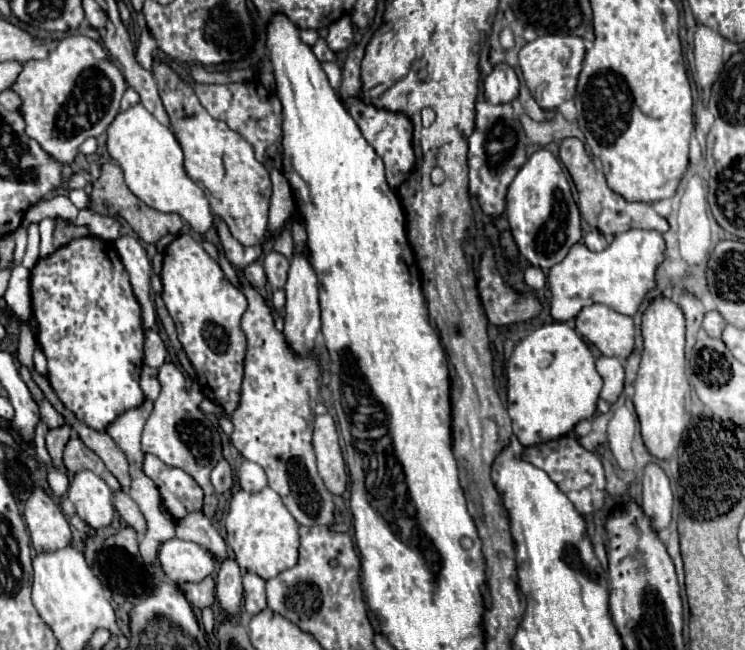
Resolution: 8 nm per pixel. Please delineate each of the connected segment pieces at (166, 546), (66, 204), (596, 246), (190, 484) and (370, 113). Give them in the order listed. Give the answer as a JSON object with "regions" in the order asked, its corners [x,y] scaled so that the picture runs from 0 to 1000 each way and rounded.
{"regions":[[[[242,828],[220,834],[212,862],[220,883],[239,902],[247,895],[271,895],[290,877],[287,858],[271,840]]],[[[72,302],[67,308],[46,314],[35,326],[35,332],[30,338],[30,348],[38,351],[43,342],[54,342],[56,335],[64,335],[64,332],[83,332],[83,335],[99,342],[99,335],[105,332],[105,320],[94,311],[91,302]]],[[[795,354],[784,363],[784,375],[789,378],[789,385],[795,388],[808,388],[813,382],[813,366],[803,357],[803,354]]],[[[193,698],[193,729],[212,748],[220,782],[234,800],[255,788],[271,788],[271,751],[242,720],[220,714],[207,698]]],[[[478,148],[464,151],[462,157],[464,157],[470,178],[478,185],[489,212],[494,215],[494,222],[515,246],[518,277],[521,277],[523,289],[532,295],[540,286],[540,280],[550,271],[556,249],[558,249],[556,231],[553,231],[553,188],[550,188],[550,182],[540,172],[523,172],[523,169],[515,169],[515,166],[505,166],[502,160],[491,160],[486,151],[478,151]]]]}

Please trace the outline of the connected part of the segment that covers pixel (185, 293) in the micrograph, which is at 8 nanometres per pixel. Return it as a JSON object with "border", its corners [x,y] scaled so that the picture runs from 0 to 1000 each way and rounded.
{"border":[[[255,360],[239,363],[220,388],[217,458],[236,495],[239,520],[250,548],[260,560],[266,591],[277,612],[298,625],[306,637],[322,618],[325,563],[330,545],[330,517],[322,508],[322,489],[330,480],[330,455],[309,437],[298,412]]]}

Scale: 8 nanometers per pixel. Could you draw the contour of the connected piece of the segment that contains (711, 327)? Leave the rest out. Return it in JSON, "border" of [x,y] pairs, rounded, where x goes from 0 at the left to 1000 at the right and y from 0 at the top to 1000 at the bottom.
{"border":[[[958,477],[958,480],[950,480],[950,483],[948,483],[948,489],[945,489],[945,508],[948,508],[950,517],[956,517],[956,520],[966,520],[972,502],[974,502],[974,492],[969,489],[966,480]]]}

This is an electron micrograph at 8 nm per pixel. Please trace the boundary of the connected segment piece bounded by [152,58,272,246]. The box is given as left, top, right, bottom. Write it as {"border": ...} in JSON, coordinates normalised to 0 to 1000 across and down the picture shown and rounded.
{"border":[[[207,89],[204,102],[212,126],[215,151],[228,178],[231,200],[247,231],[247,255],[252,271],[277,295],[287,332],[298,335],[311,363],[325,378],[344,378],[357,372],[360,351],[360,317],[365,302],[362,265],[341,243],[338,225],[314,200],[285,182],[260,145],[258,129],[247,126],[228,102]]]}

